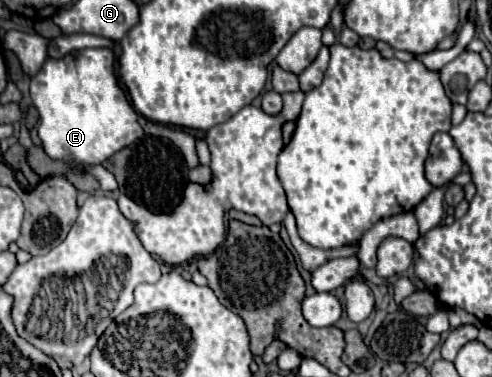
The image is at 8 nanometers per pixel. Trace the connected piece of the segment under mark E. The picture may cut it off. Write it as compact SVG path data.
M112 49L74 51L62 59L46 57L42 69L32 77L30 95L40 113L42 147L52 159L98 165L144 136L138 113L114 73Z

